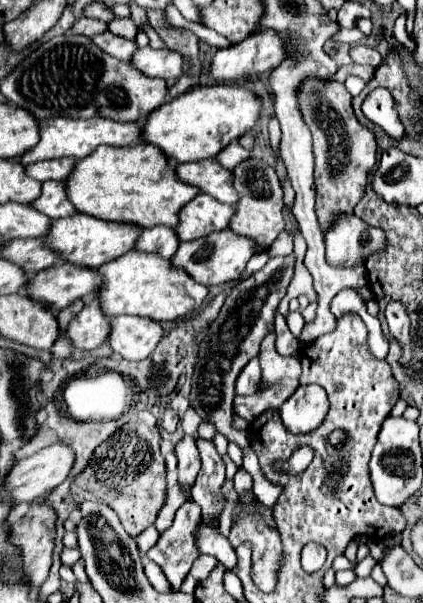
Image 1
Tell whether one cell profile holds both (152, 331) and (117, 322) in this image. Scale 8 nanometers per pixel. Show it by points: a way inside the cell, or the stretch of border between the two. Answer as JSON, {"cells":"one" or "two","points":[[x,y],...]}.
{"cells":"one","points":[[135,326]]}

